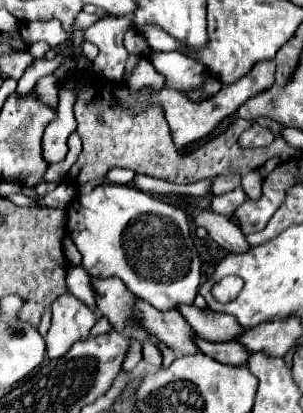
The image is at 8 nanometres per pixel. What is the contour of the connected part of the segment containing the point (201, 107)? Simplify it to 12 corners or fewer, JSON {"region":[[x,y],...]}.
{"region":[[273,61],[195,103],[175,89],[117,97],[131,109],[161,105],[177,149],[207,137],[225,117],[275,83]]}

